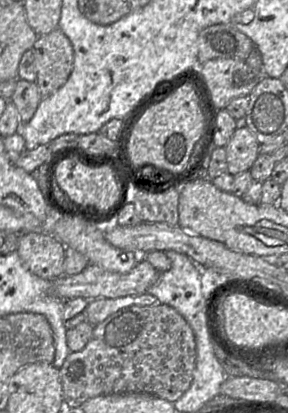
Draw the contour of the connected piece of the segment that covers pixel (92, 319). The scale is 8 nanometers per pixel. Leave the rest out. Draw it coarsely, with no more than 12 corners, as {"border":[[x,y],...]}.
{"border":[[149,293],[92,299],[86,321],[95,326],[123,308],[159,303]]}

